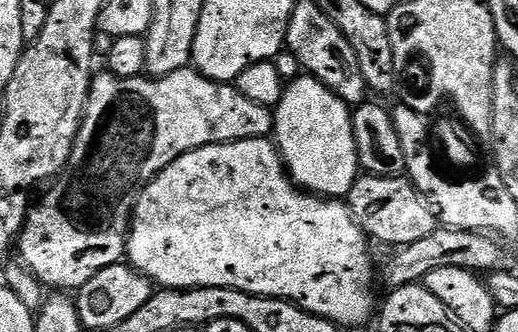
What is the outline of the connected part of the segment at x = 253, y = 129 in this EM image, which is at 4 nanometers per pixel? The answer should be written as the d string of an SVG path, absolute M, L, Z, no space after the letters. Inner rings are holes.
M191 66L174 74L151 78L147 75L122 78L107 70L97 71L92 78L70 158L59 176L51 181L49 188L52 189L45 194L44 201L37 208L35 205L24 219L18 237L19 259L49 289L79 290L98 274L98 270L125 259L136 199L159 172L170 166L170 162L202 146L268 138L273 132L273 109L246 98L246 94L236 89L235 83L211 80Z

